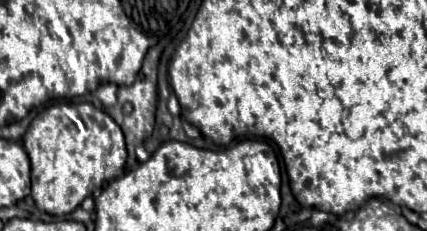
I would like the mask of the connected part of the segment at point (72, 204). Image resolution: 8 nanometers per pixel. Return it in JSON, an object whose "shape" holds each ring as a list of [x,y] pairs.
{"shape":[[[61,103],[39,113],[25,137],[23,147],[31,159],[30,196],[37,209],[49,215],[67,215],[81,205],[105,181],[125,171],[125,139],[121,127],[91,103]]]}

